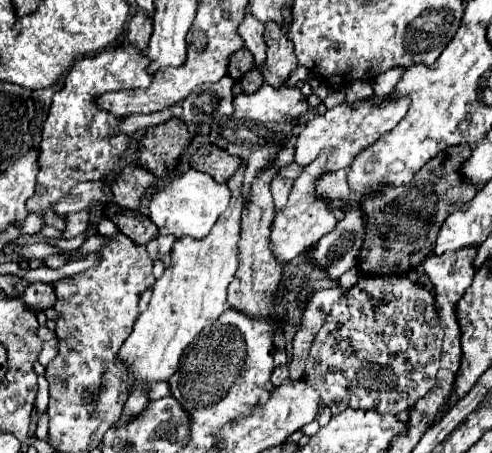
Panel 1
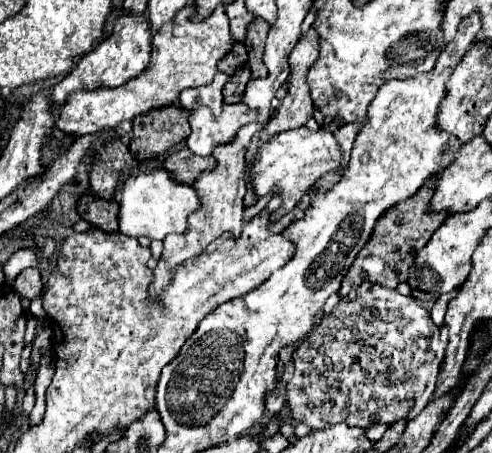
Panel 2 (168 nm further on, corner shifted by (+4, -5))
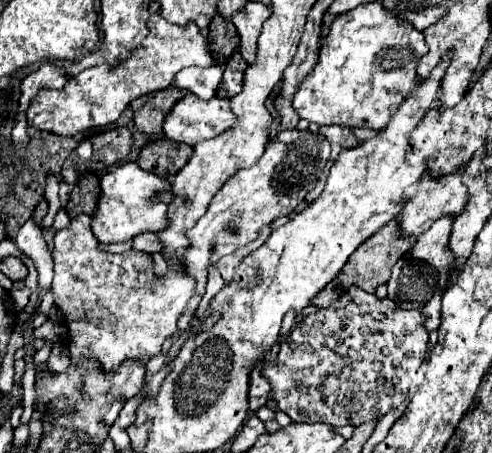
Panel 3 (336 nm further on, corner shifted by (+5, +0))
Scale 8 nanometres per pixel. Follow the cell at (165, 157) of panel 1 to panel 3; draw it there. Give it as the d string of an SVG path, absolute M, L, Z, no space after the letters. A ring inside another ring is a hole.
M169 85L167 89L161 89L157 93L149 93L145 97L133 99L131 101L131 107L135 111L135 127L141 133L159 137L163 133L165 115L185 95L187 95L185 89L179 89L175 85Z

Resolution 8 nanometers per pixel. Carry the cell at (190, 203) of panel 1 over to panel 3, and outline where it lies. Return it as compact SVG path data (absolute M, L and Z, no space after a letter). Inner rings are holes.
M125 163L99 175L101 199L97 201L97 213L91 215L91 231L101 243L129 241L139 233L157 233L167 227L167 205L149 203L157 191L169 187L169 181L155 173L143 171L137 163Z

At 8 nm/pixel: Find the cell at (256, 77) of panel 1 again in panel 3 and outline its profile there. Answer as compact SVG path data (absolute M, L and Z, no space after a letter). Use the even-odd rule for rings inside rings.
M233 53L233 57L229 57L229 61L225 63L225 71L223 71L221 85L217 89L217 97L221 99L235 97L241 91L245 69L247 69L247 63L241 57L241 53Z

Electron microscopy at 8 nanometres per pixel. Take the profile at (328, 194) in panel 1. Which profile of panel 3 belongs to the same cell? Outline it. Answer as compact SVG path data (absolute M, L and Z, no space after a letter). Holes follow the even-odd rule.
M271 225L262 227L259 237L243 247L238 247L233 253L222 257L216 265L217 270L224 280L224 284L230 283L235 275L236 268L244 257L259 248L271 234Z

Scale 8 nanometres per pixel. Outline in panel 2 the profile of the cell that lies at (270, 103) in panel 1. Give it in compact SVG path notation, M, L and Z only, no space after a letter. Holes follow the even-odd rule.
M244 102L238 104L224 104L220 116L212 116L202 108L196 108L190 114L190 126L192 134L186 140L188 148L198 154L206 156L212 154L216 146L228 144L234 140L236 132L258 118L256 110L250 110Z

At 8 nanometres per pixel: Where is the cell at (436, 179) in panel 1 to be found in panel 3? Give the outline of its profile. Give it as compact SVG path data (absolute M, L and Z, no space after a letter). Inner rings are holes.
M391 221L389 225L381 227L373 237L369 237L369 241L365 241L365 245L361 245L361 249L357 249L357 253L353 253L353 257L349 257L349 261L345 263L345 269L341 269L339 277L335 277L321 293L317 293L317 297L313 297L313 305L319 309L327 309L351 285L357 285L357 287L365 289L367 293L375 293L375 289L379 285L389 281L391 267L395 265L393 261L399 261L411 249L413 243L415 243L413 237L399 237L397 221Z

